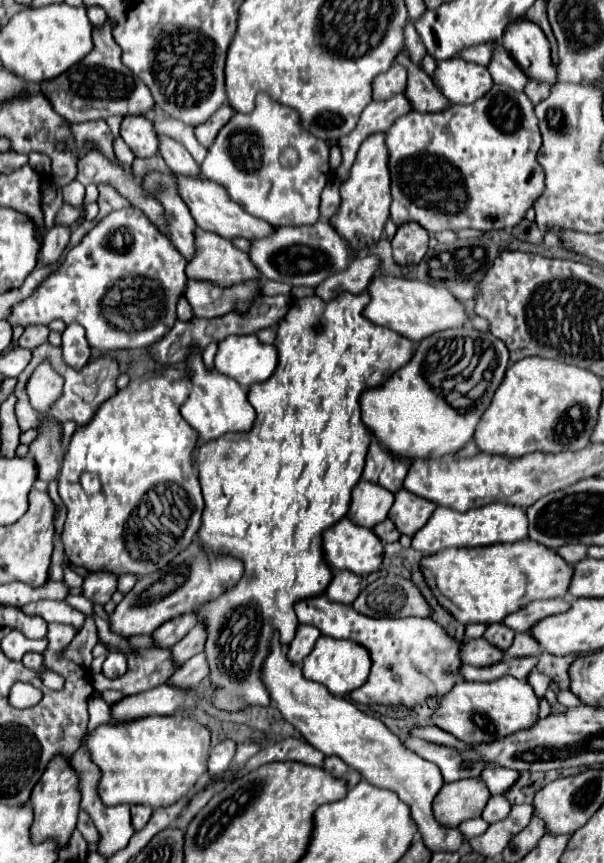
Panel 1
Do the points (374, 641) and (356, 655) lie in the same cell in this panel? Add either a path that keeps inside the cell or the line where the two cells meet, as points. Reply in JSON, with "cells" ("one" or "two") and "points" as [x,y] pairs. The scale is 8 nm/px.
{"cells":"two","points":[[321,635],[359,642],[370,653],[370,677],[363,686],[360,686],[357,690],[352,690],[348,697]]}

